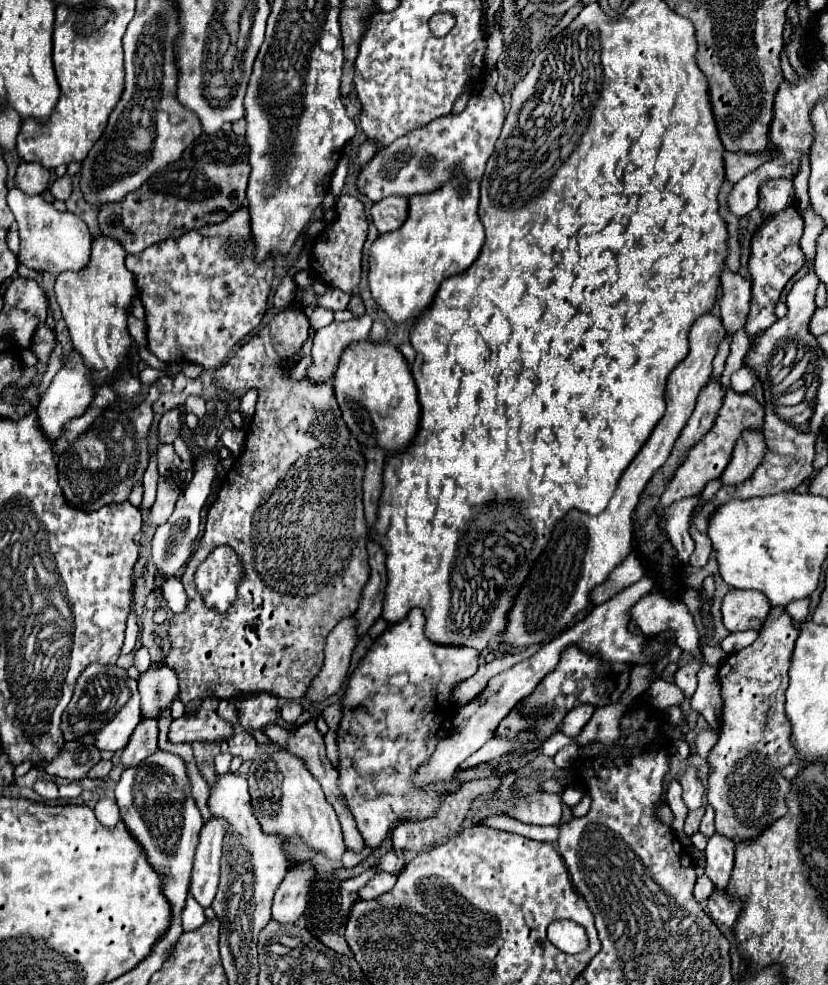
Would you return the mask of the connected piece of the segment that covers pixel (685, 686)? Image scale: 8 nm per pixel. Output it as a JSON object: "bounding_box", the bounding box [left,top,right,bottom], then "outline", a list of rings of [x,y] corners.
{"bounding_box":[673,659,701,697],"outline":[[[691,659],[687,665],[679,667],[673,675],[673,683],[685,693],[685,697],[691,697],[697,689],[697,671],[699,671],[701,663],[699,659]]]}

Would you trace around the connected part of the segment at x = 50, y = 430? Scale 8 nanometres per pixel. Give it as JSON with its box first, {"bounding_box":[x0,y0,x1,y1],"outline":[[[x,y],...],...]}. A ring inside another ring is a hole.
{"bounding_box":[39,349,93,441],"outline":[[[73,349],[69,359],[63,363],[63,367],[59,369],[59,373],[53,377],[49,389],[45,391],[41,403],[39,403],[39,423],[43,433],[49,437],[49,441],[55,441],[63,429],[65,423],[77,415],[83,415],[87,411],[87,407],[93,401],[93,391],[91,391],[91,383],[87,383],[87,367],[83,367],[83,359],[79,359],[79,353]]]}

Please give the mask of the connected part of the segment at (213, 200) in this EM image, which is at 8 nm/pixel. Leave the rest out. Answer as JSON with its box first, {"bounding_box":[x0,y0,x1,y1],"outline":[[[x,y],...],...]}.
{"bounding_box":[99,161,249,253],"outline":[[[175,161],[151,175],[139,191],[123,197],[119,203],[105,203],[99,211],[103,235],[121,241],[127,253],[141,253],[157,241],[181,237],[185,231],[221,223],[245,201],[249,163],[219,165],[199,161]]]}

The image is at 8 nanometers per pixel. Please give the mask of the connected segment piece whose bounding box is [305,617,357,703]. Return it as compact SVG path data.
M347 617L327 635L327 653L323 667L319 675L313 679L313 685L307 689L305 699L319 703L341 691L349 675L351 653L357 643L355 625L357 621L353 617Z

